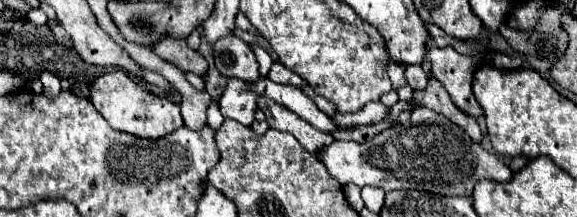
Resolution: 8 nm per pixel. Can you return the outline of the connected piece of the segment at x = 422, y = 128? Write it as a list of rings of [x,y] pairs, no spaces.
[[[414,109],[412,117],[408,121],[408,125],[398,123],[392,129],[382,131],[380,135],[372,137],[366,143],[356,143],[356,141],[334,141],[326,147],[322,147],[318,151],[320,161],[326,165],[326,169],[330,171],[330,175],[340,183],[340,185],[348,185],[348,183],[356,183],[358,187],[364,185],[372,185],[372,187],[380,187],[384,191],[394,191],[394,189],[424,189],[430,193],[440,193],[440,195],[448,195],[448,197],[470,197],[474,191],[476,181],[482,179],[490,179],[496,183],[506,183],[508,179],[512,179],[512,171],[492,153],[484,151],[478,143],[474,143],[468,133],[464,129],[460,129],[458,125],[454,125],[452,121],[448,121],[446,117],[434,113],[432,109]]]

